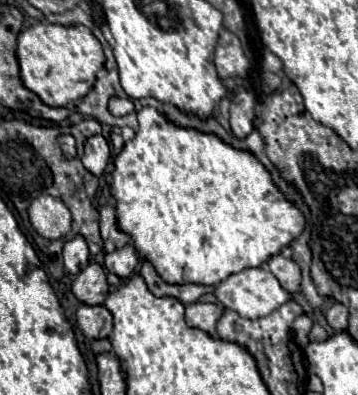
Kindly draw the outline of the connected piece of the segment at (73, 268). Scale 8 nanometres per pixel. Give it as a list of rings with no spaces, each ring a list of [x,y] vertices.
[[[75,237],[63,247],[63,263],[67,273],[77,275],[89,263],[89,249],[83,237]]]

